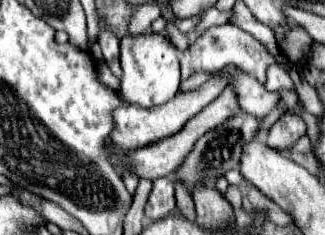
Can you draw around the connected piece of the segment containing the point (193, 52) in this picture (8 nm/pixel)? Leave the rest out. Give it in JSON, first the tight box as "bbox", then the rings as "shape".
{"bbox":[180,24,278,84],"shape":[[[224,24],[224,26],[214,26],[214,28],[208,28],[198,40],[192,42],[192,46],[182,52],[182,59],[180,62],[181,67],[181,82],[186,80],[192,72],[198,72],[198,70],[206,70],[206,72],[216,72],[216,70],[224,70],[228,66],[234,66],[236,70],[240,72],[246,72],[246,74],[254,74],[256,80],[260,84],[266,84],[266,70],[268,66],[276,64],[278,60],[268,52],[268,48],[254,40],[250,34],[242,32],[240,28],[236,26],[230,26],[230,24]]]}

